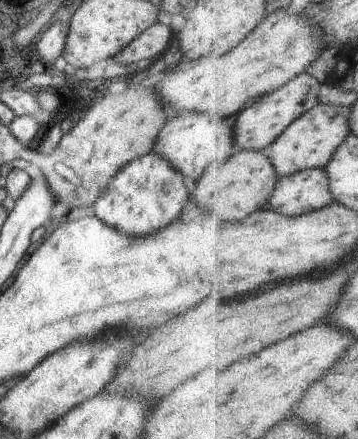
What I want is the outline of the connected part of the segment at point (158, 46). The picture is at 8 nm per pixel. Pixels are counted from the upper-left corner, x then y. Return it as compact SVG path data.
M159 22L149 25L132 41L129 41L121 51L115 53L109 62L122 66L145 59L157 59L167 50L171 41L170 33L175 27L167 27Z

